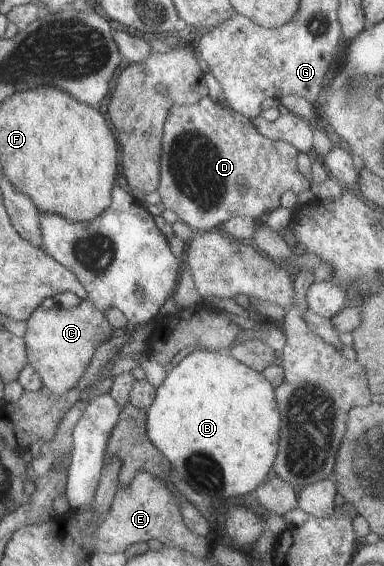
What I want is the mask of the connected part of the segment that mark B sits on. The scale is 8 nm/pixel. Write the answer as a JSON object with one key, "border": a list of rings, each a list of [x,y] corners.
{"border":[[[209,349],[185,352],[178,357],[156,390],[153,404],[146,410],[149,440],[162,452],[172,469],[210,501],[253,494],[267,479],[277,458],[280,424],[275,389],[262,373],[235,359],[233,353]]]}

